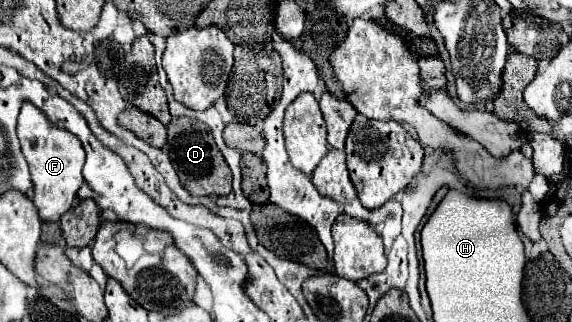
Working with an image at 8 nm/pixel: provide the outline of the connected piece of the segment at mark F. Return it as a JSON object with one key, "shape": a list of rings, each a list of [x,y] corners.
{"shape":[[[23,102],[19,120],[17,120],[17,138],[21,142],[23,156],[29,164],[31,180],[33,180],[33,202],[39,210],[41,220],[57,222],[61,214],[65,214],[73,200],[77,198],[77,190],[83,184],[83,162],[85,162],[85,150],[81,146],[81,140],[75,134],[69,134],[67,130],[61,130],[61,126],[55,126],[37,110],[37,106],[31,106],[31,102]]]}

